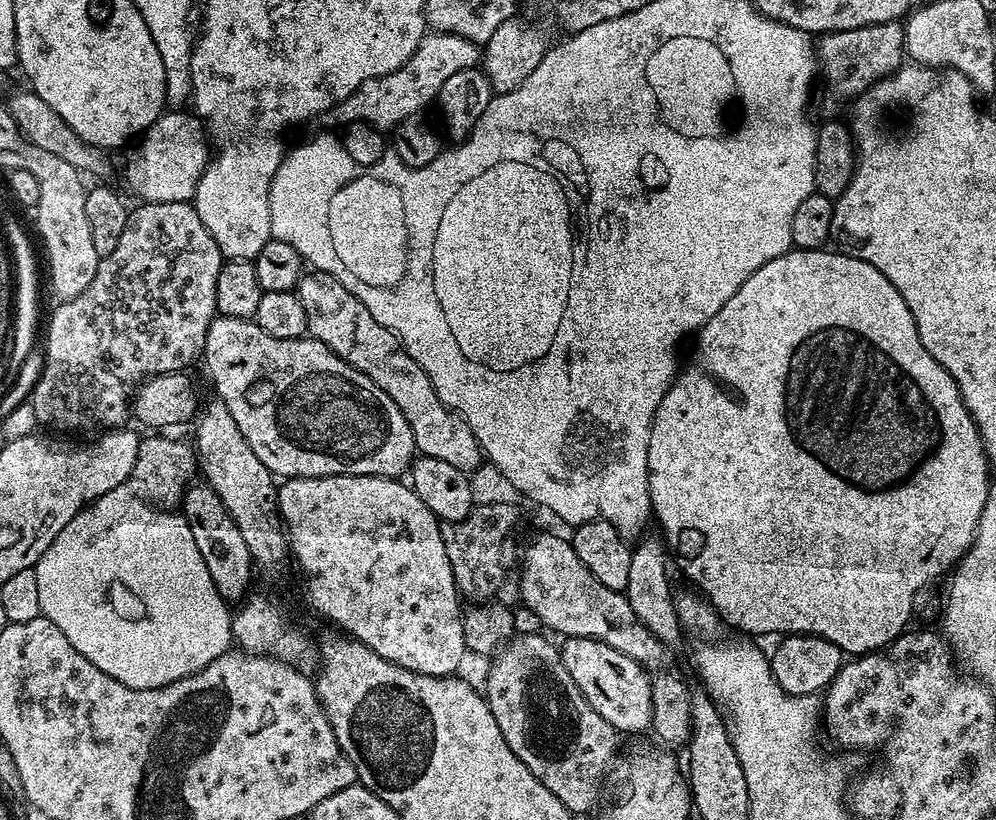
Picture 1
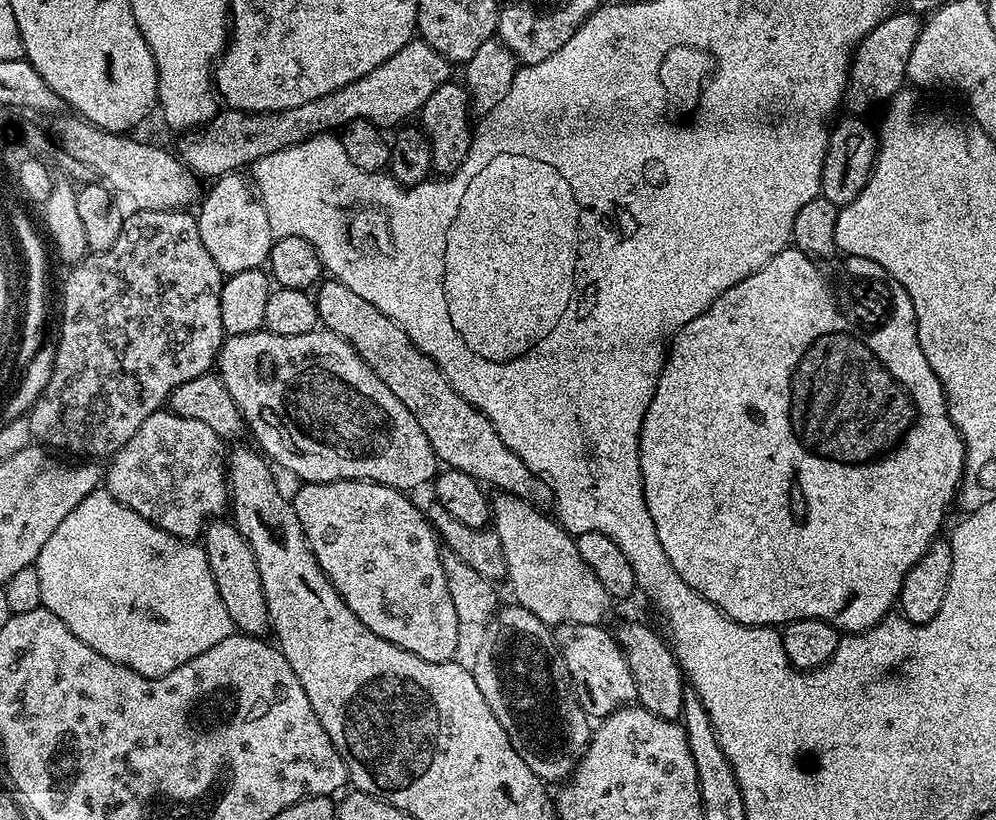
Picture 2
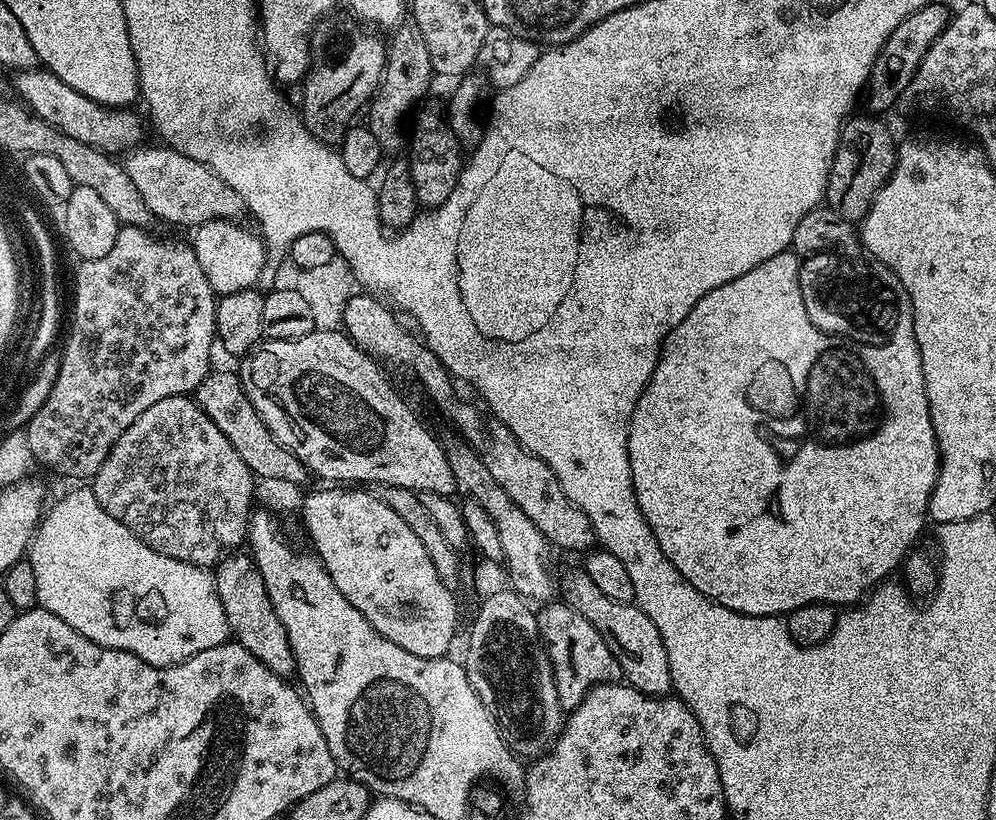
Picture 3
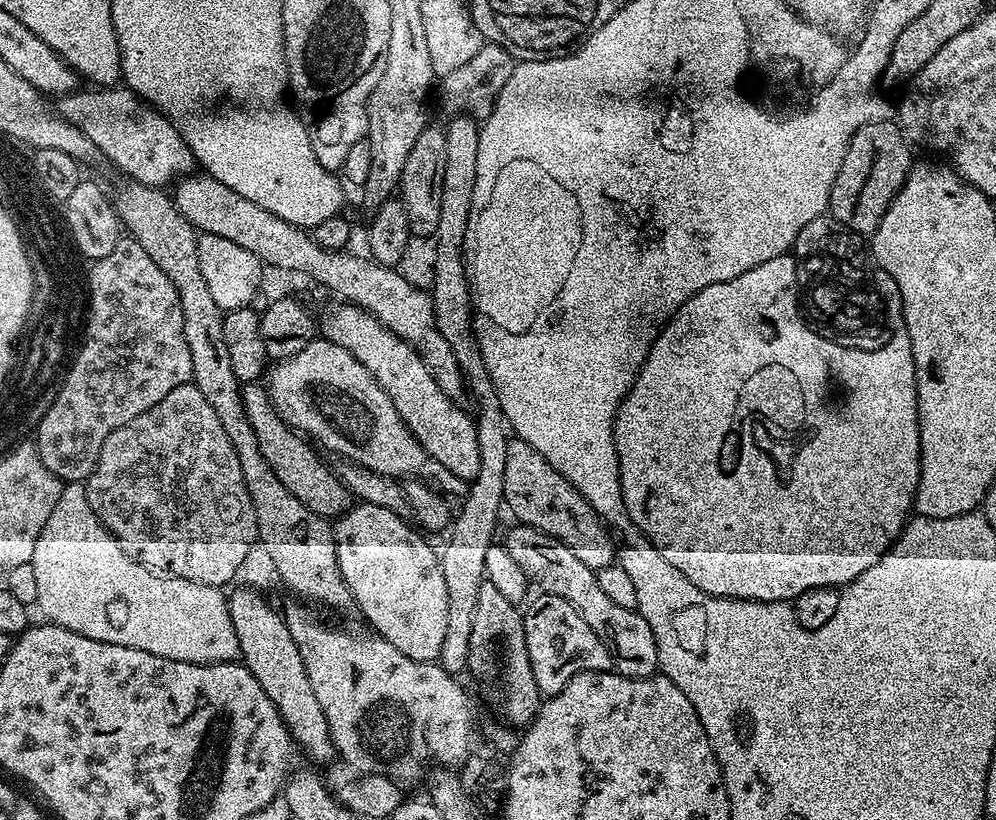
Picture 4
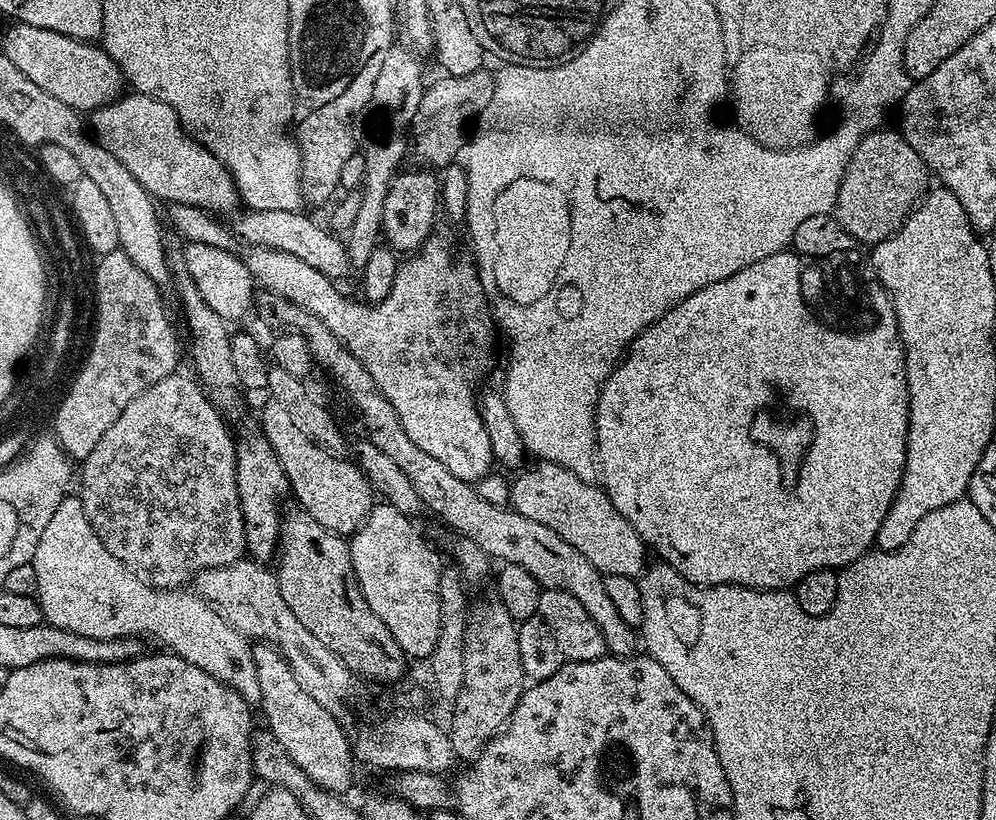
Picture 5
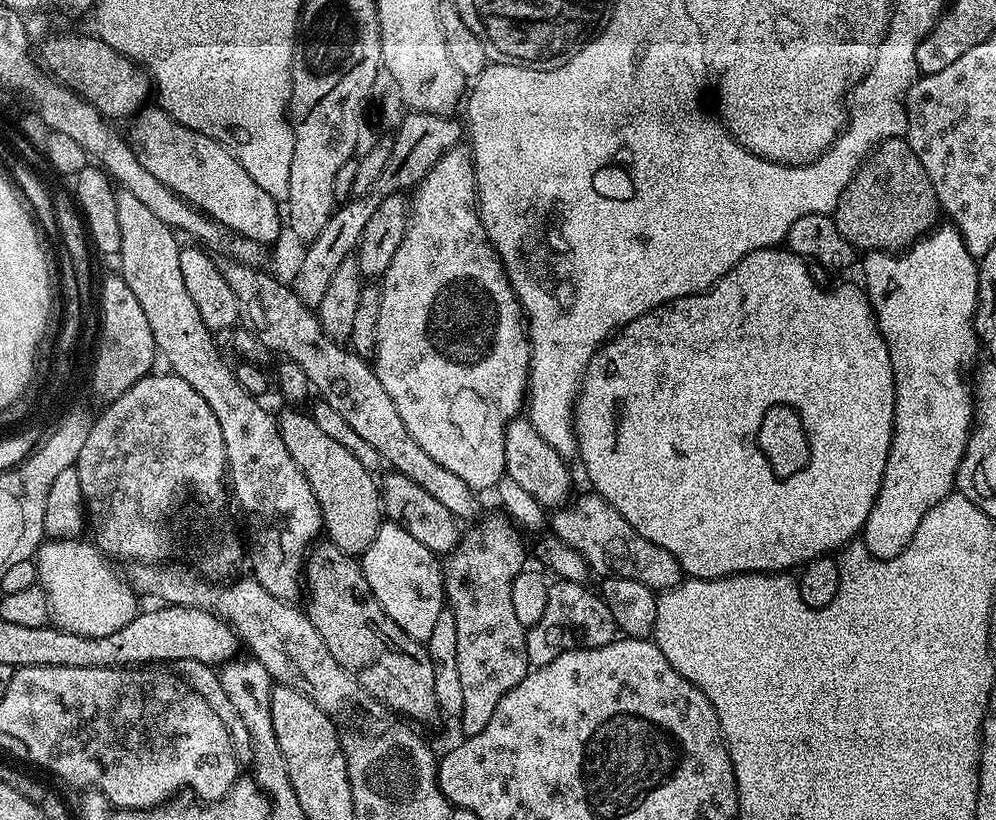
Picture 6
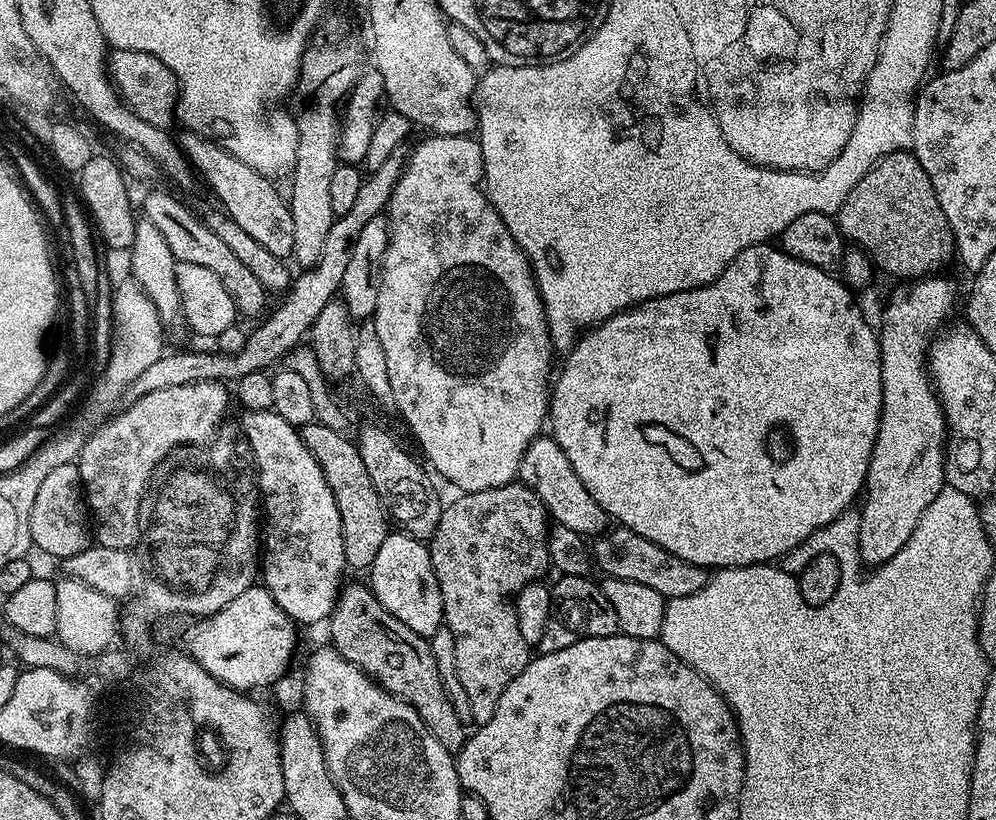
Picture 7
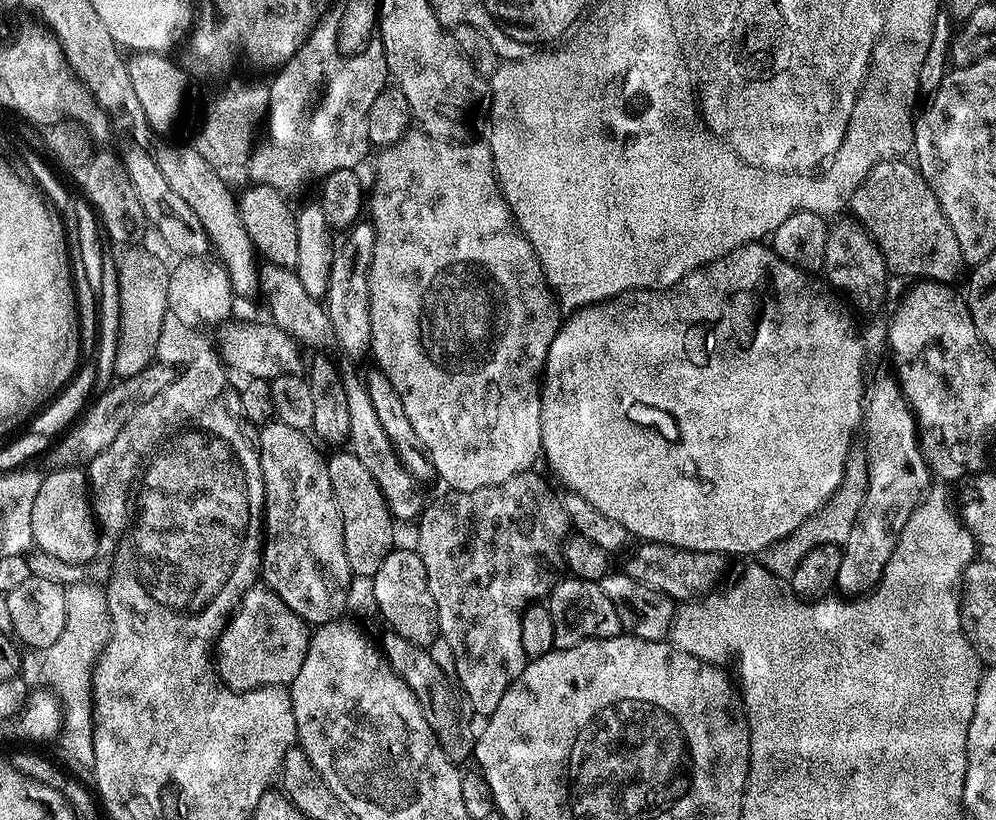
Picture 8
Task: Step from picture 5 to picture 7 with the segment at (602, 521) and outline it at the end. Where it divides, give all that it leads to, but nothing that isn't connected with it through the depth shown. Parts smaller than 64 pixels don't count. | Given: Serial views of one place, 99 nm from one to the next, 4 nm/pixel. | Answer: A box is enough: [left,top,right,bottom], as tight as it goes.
[590,526,710,600]

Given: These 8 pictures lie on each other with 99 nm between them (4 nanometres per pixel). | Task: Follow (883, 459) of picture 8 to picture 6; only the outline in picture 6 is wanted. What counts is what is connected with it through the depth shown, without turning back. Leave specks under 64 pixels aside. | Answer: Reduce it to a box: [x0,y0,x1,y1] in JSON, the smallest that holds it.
[862,222,980,560]

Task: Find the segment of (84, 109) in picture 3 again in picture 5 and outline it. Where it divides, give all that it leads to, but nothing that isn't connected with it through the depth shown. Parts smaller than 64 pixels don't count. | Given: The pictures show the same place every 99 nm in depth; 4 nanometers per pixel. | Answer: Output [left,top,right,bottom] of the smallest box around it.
[90,91,241,214]

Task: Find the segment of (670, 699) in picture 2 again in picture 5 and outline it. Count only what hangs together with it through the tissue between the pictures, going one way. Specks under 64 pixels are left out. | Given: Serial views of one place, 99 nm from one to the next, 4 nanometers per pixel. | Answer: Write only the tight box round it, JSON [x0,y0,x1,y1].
[264,295,642,656]

